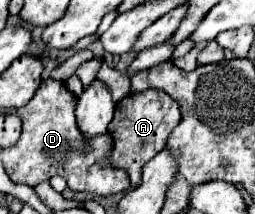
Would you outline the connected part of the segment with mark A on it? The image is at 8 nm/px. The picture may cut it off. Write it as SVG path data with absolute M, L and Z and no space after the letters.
M144 90L144 92L132 92L128 96L124 96L118 104L116 104L116 112L114 112L114 120L108 126L108 134L112 136L112 150L108 154L108 164L124 170L130 178L132 188L140 186L142 180L142 166L154 158L154 154L166 146L166 140L172 132L172 128L180 122L180 106L178 102L168 96L162 90Z

